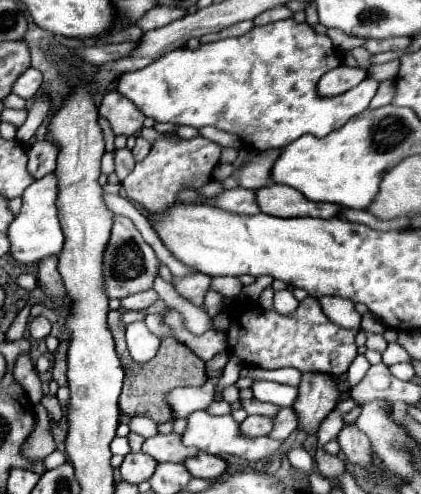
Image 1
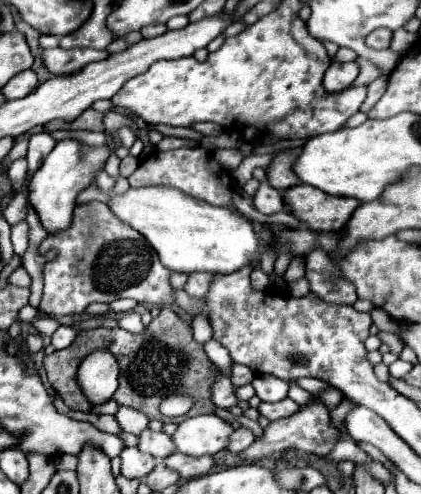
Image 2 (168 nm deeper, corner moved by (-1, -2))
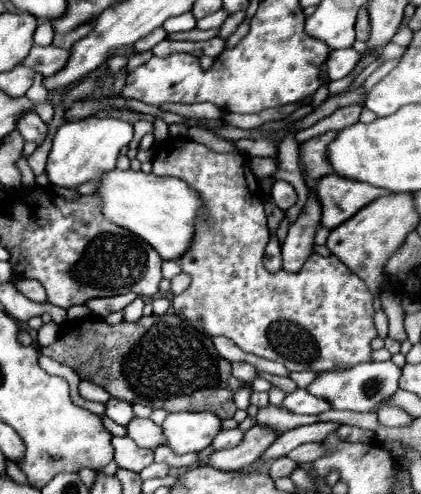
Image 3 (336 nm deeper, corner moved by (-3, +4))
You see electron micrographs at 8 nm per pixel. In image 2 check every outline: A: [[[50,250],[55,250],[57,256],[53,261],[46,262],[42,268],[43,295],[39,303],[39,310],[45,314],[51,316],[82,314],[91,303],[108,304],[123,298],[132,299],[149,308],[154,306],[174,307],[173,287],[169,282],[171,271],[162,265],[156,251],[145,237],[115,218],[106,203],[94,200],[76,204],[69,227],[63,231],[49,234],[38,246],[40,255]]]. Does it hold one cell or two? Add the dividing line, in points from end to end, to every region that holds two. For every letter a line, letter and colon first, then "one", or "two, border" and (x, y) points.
A: one

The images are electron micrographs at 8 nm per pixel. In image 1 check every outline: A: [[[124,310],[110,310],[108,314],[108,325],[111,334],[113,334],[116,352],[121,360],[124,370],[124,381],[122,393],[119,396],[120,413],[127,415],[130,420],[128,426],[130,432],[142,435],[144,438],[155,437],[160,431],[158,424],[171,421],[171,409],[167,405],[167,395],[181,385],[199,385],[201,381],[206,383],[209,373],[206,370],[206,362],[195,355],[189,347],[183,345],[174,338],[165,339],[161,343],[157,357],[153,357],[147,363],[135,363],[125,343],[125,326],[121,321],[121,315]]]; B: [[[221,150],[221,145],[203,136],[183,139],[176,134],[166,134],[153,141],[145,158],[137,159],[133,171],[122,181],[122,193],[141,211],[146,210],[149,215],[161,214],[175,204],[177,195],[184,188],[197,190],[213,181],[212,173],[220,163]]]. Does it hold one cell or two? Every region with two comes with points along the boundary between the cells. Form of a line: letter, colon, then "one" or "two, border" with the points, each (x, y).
A: two, border (130, 418), (134, 415), (144, 414), (157, 424)
B: one

